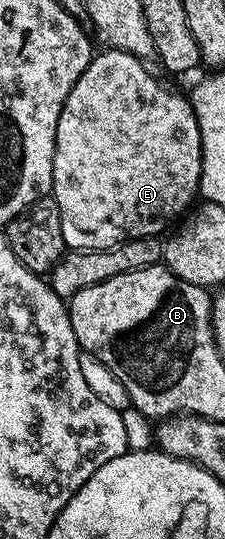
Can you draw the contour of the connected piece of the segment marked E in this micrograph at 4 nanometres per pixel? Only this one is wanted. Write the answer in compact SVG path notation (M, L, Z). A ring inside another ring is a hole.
M103 49L103 54L95 53L91 57L88 68L76 80L72 92L68 92L68 100L64 100L64 108L60 112L60 120L56 124L56 140L54 141L54 163L52 164L52 197L60 208L60 232L64 232L67 247L72 250L107 250L127 242L133 238L153 238L161 235L161 230L173 218L181 219L191 209L190 201L200 194L202 185L202 137L190 99L185 93L173 94L165 90L150 75L150 70L143 59L132 56L123 50Z

